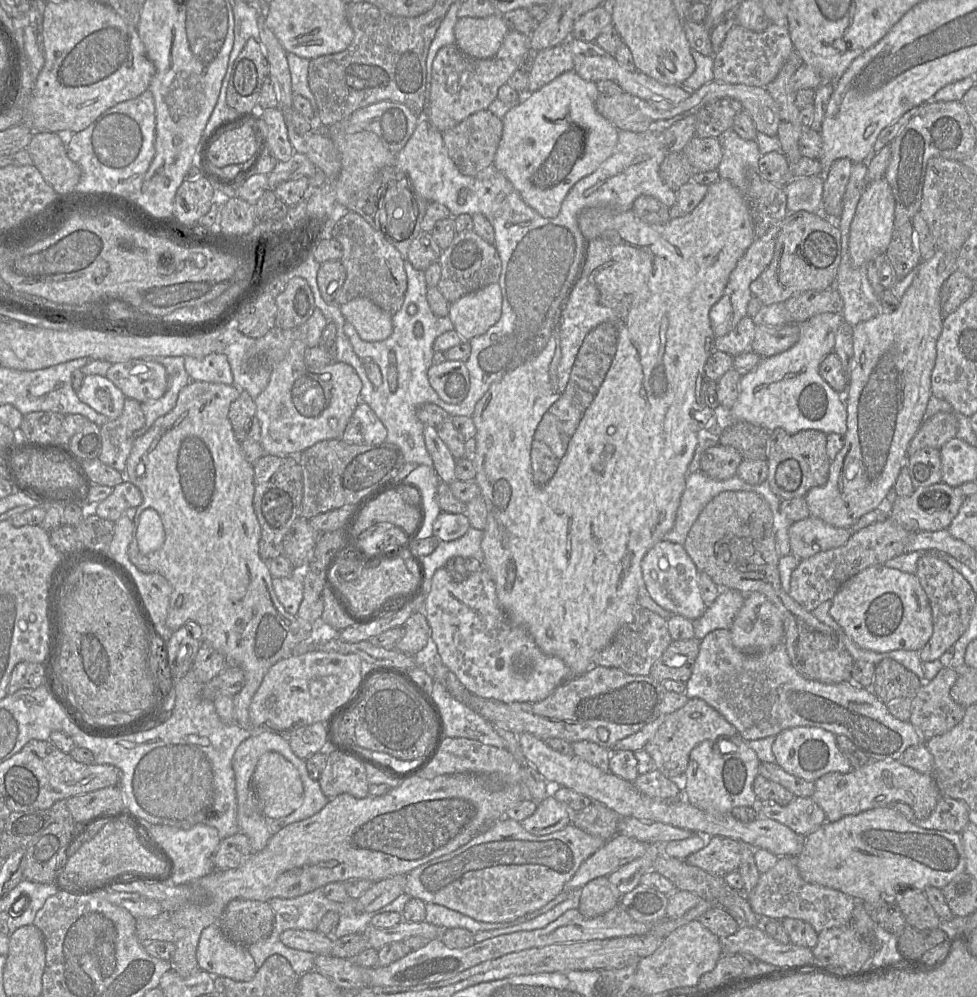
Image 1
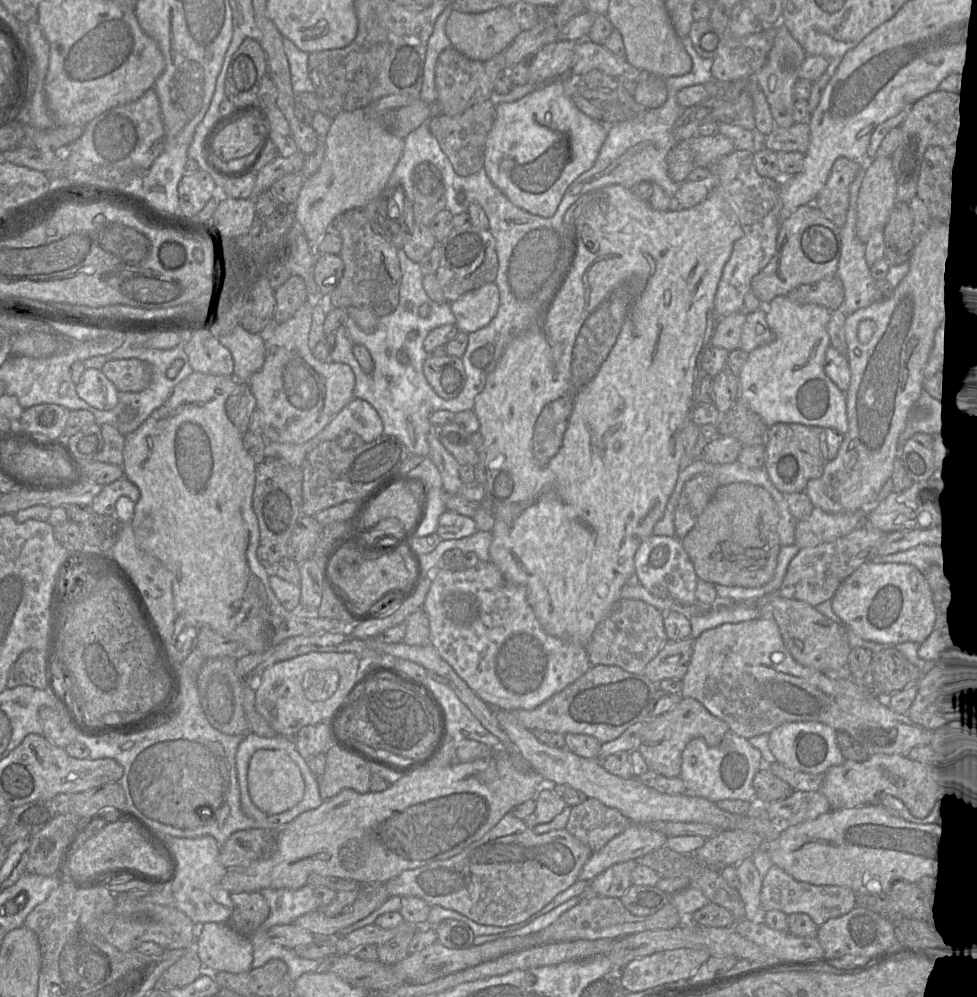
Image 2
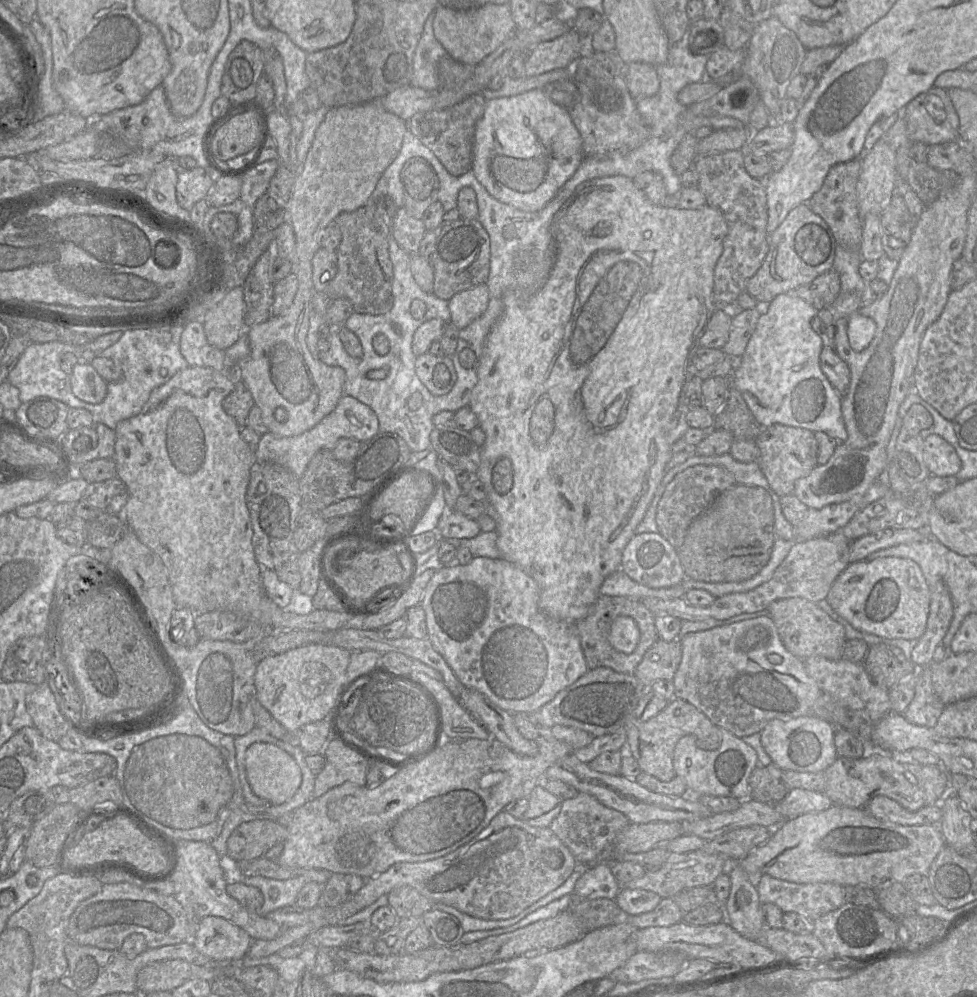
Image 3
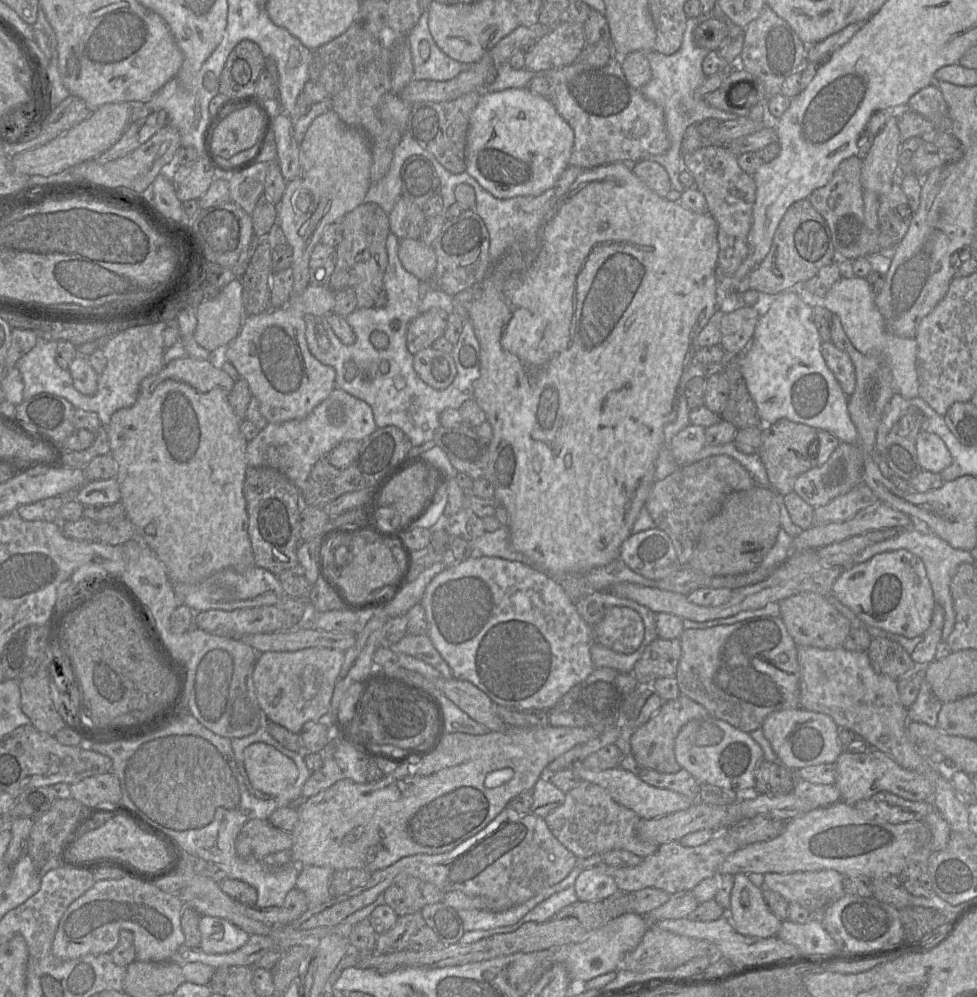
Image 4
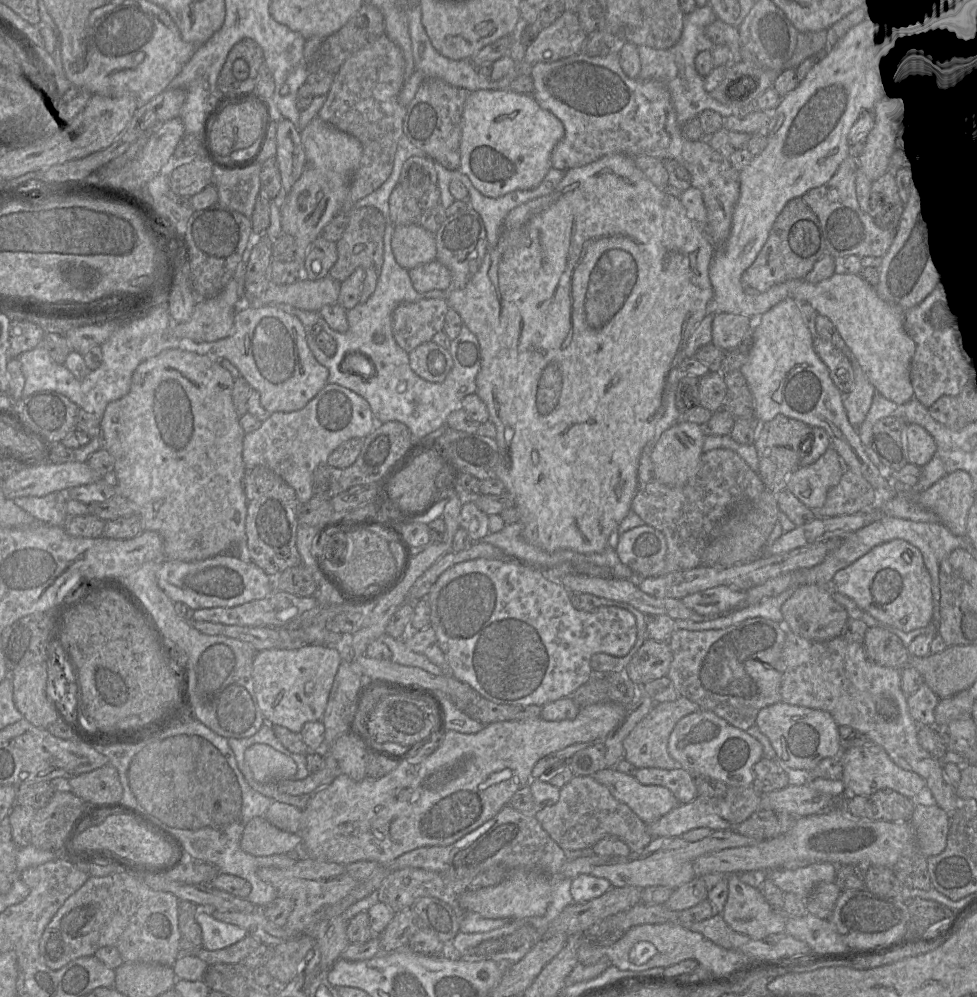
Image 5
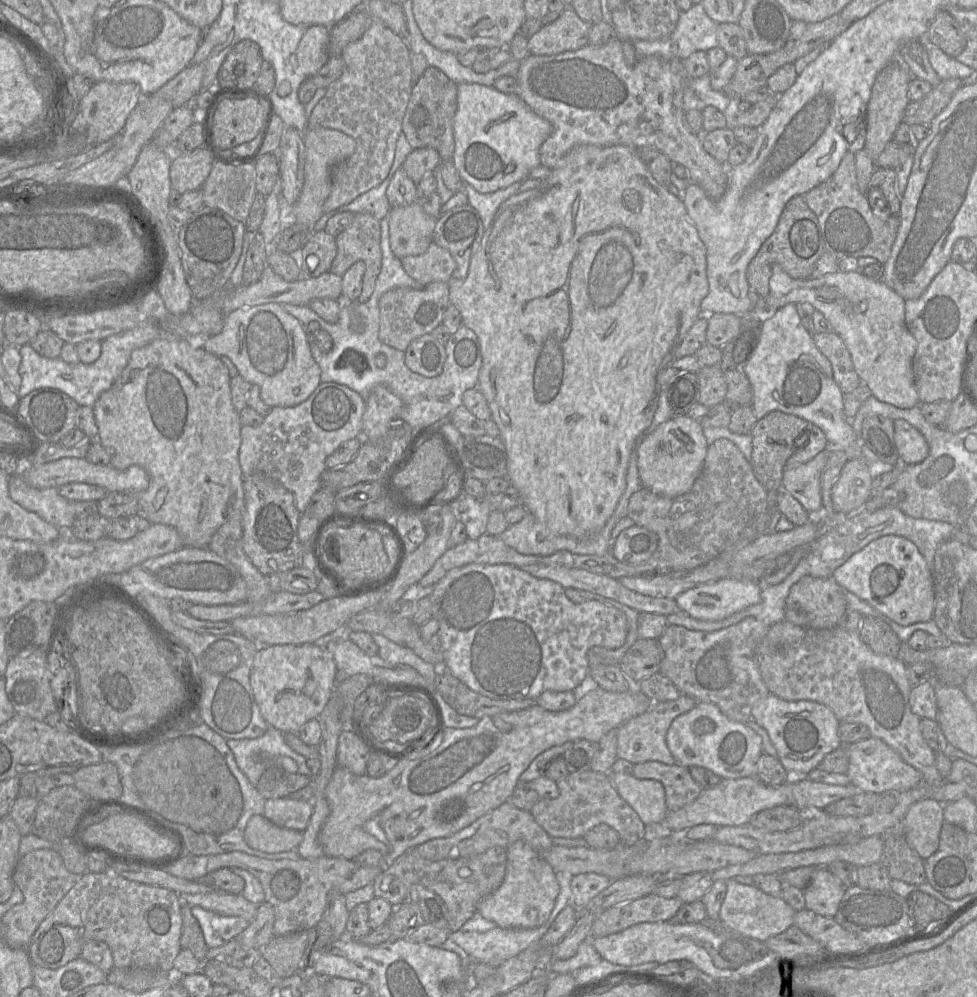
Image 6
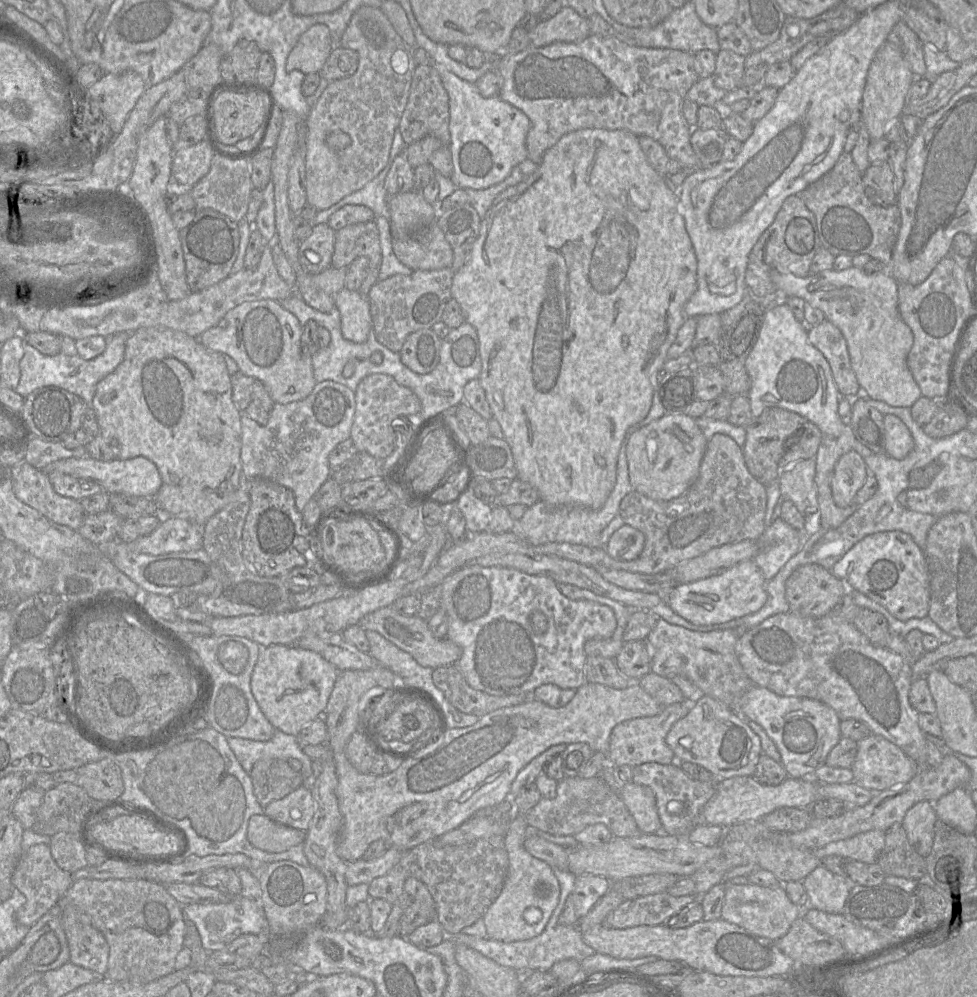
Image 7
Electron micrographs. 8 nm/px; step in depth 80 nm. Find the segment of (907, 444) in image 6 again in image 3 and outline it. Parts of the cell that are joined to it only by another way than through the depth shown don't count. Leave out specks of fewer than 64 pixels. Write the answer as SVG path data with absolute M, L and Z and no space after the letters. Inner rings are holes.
M936 434L924 438L923 458L931 475L955 476L961 468L961 460L953 446Z

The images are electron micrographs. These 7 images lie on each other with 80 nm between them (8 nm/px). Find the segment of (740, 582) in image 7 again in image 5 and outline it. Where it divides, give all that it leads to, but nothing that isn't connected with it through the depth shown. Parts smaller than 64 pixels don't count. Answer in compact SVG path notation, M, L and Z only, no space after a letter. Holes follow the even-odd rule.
M721 585L689 594L681 600L700 615L723 615L742 607L745 598L746 591Z

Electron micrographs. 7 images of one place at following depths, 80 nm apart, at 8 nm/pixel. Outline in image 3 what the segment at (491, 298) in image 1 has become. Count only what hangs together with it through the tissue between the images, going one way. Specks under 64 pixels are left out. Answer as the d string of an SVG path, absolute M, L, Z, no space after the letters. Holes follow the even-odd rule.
M486 283L456 293L449 300L450 322L459 329L465 328L487 309L490 292Z

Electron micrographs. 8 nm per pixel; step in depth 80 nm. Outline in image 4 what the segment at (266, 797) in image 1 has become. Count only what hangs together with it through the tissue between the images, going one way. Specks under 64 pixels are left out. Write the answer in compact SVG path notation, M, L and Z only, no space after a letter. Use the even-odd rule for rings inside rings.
M255 742L245 748L244 767L252 786L274 798L298 778L295 762L263 742Z

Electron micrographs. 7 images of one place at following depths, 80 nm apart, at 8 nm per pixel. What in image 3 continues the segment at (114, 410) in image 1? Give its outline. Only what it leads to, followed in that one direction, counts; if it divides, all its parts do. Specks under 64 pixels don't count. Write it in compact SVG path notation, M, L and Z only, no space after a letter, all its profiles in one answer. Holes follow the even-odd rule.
M79 362L73 367L70 382L73 394L90 404L101 403L107 394L108 383L89 362Z

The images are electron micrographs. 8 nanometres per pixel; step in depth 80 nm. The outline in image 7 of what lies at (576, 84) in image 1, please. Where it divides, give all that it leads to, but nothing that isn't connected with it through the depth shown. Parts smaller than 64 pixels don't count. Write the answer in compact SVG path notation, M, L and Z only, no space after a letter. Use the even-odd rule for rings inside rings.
M429 55L428 65L437 70L449 96L449 132L451 137L449 149L453 162L451 181L462 189L486 189L503 181L515 166L528 158L526 137L531 126L529 118L499 96L482 96L474 84L458 77L444 65L434 61Z

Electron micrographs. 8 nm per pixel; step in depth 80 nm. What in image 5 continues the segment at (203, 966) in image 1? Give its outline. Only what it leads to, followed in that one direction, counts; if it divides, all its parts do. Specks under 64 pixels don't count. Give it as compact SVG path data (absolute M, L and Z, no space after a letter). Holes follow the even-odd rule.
M197 907L196 921L202 930L203 948L220 950L231 946L248 934L241 927L219 921Z

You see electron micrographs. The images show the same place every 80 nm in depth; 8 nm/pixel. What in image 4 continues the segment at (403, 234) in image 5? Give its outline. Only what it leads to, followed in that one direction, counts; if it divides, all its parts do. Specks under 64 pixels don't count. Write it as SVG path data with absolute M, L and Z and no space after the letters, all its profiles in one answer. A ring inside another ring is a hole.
M401 239L398 256L403 267L420 281L433 280L437 260L432 246L420 239Z

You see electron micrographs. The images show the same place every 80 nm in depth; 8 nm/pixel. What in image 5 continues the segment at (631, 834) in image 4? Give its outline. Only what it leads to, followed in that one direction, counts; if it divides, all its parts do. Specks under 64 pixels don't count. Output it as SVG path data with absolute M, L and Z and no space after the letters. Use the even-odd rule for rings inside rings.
M574 776L559 789L558 802L537 811L534 816L565 851L592 848L606 836L616 836L629 846L631 852L642 852L652 840L647 824L592 776Z

